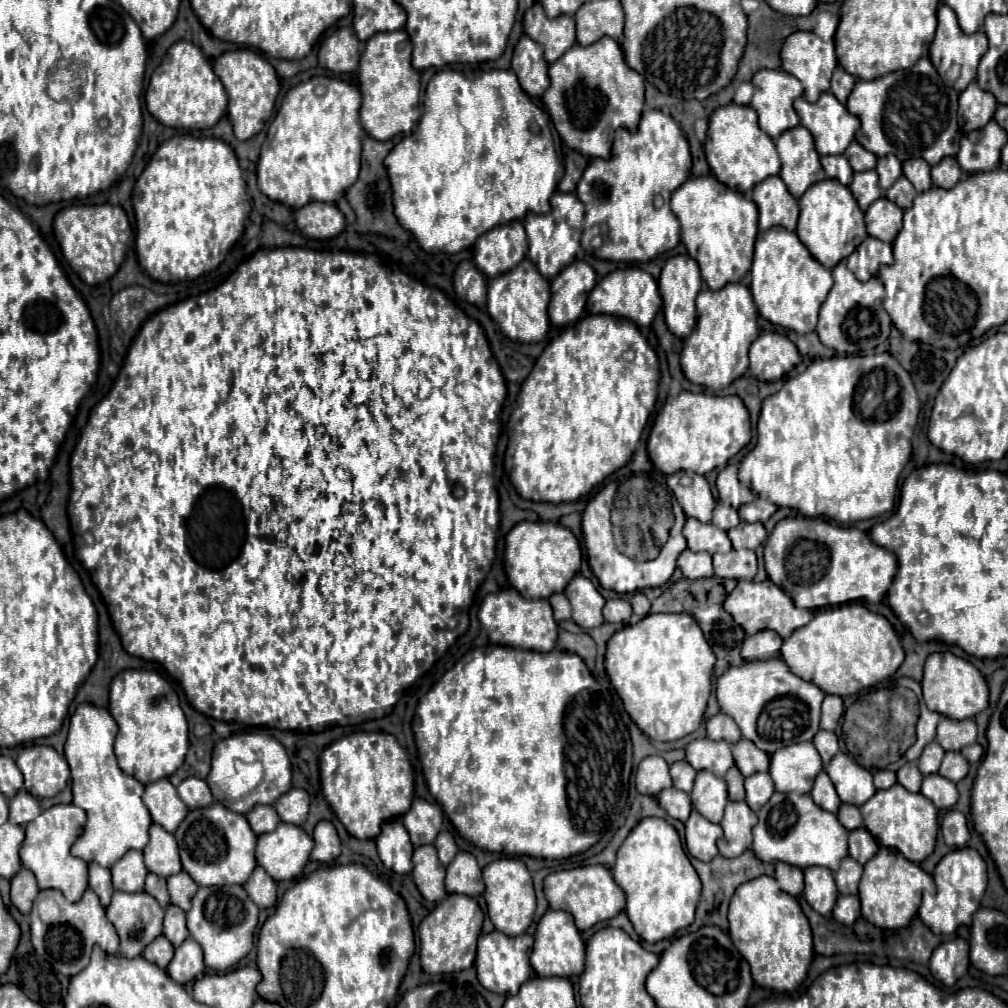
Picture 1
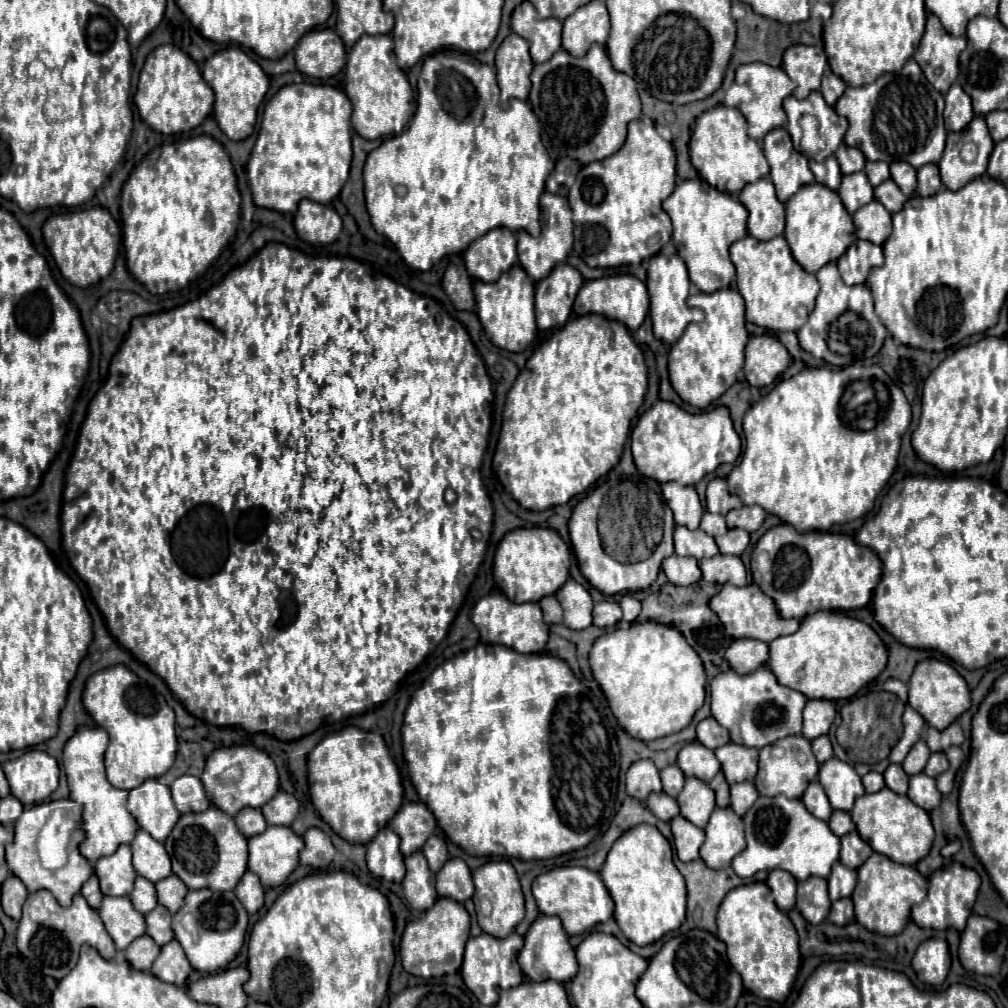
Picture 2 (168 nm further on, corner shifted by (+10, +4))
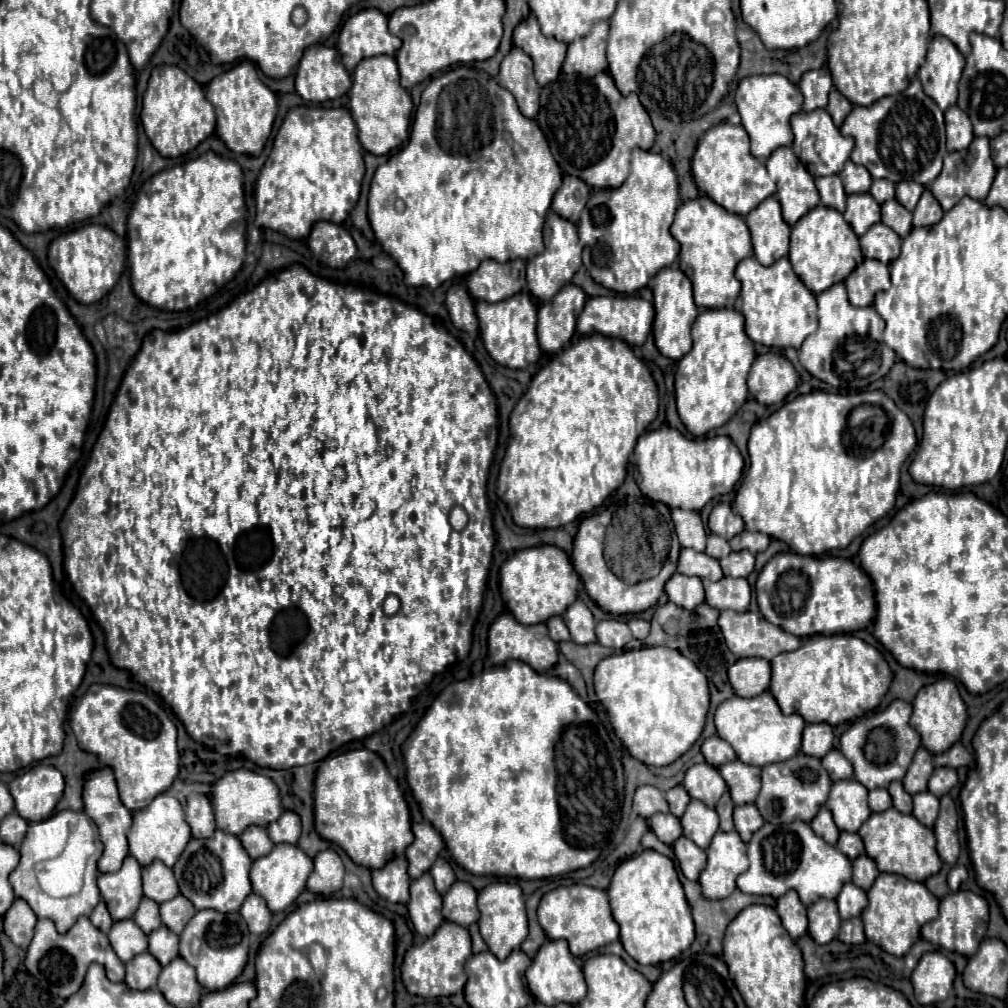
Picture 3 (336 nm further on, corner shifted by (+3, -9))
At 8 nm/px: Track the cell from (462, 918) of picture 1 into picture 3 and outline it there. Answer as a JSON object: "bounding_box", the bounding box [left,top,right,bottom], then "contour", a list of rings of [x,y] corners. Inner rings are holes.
{"bounding_box":[402,922,472,998],"contour":[[[442,922],[442,926],[434,932],[434,936],[426,938],[424,942],[412,946],[406,952],[402,962],[402,982],[410,994],[424,996],[424,998],[458,994],[466,984],[464,964],[470,956],[472,956],[472,948],[470,948],[468,930],[454,922]]]}

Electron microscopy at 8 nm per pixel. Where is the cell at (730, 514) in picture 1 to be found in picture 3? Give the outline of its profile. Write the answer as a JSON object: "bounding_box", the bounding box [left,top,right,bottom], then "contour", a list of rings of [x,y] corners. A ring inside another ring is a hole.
{"bounding_box":[706,534,732,558],"contour":[[[710,534],[708,536],[708,544],[706,544],[706,554],[708,556],[712,556],[712,558],[724,558],[726,554],[730,554],[732,550],[730,550],[730,544],[728,544],[728,540],[726,538],[722,538],[722,536],[716,536],[716,534]]]}

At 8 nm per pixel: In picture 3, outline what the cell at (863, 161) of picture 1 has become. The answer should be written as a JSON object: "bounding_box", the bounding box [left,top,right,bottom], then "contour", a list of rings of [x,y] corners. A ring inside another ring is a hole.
{"bounding_box":[840,160,872,194],"contour":[[[852,160],[846,162],[844,170],[840,172],[840,178],[842,178],[842,184],[844,184],[846,194],[864,194],[872,186],[870,172],[864,166],[854,164]]]}

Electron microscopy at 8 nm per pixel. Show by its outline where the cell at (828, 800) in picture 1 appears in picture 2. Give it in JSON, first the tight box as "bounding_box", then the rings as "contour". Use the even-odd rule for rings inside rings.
{"bounding_box":[801,781,831,821],"contour":[[[811,781],[811,785],[805,789],[801,801],[807,805],[807,811],[813,813],[815,817],[827,821],[831,817],[831,803],[823,791],[823,787],[819,785],[819,781]]]}

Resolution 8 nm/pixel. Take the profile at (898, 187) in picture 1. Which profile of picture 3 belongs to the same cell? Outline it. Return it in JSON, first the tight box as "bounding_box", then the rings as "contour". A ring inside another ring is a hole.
{"bounding_box":[882,200,912,238],"contour":[[[888,200],[882,204],[882,224],[890,226],[900,238],[906,238],[912,230],[912,212],[908,212],[896,200]]]}

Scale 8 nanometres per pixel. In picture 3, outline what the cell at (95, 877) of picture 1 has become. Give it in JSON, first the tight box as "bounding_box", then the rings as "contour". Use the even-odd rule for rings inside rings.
{"bounding_box":[90,902,112,934],"contour":[[[98,902],[98,906],[94,908],[94,912],[90,914],[90,922],[98,928],[98,930],[102,930],[104,934],[110,930],[110,926],[112,926],[112,918],[110,918],[110,914],[108,914],[108,910],[106,910],[106,904],[104,902]]]}

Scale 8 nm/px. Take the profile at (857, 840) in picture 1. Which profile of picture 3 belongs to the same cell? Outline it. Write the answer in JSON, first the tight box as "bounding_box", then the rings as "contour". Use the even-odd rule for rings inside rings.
{"bounding_box":[852,856,878,890],"contour":[[[858,856],[856,860],[852,860],[852,868],[854,868],[854,876],[852,876],[852,882],[862,888],[862,890],[870,890],[870,886],[874,884],[874,878],[878,878],[878,868],[874,864],[872,858],[868,856]]]}

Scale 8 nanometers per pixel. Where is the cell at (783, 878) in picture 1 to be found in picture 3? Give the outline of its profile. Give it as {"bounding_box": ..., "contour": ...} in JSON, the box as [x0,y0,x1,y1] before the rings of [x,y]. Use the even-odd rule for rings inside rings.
{"bounding_box":[776,890,808,940],"contour":[[[794,890],[786,892],[778,898],[776,912],[782,920],[782,926],[788,930],[792,940],[798,940],[808,932],[808,918],[806,918],[806,906],[800,902],[798,894]]]}

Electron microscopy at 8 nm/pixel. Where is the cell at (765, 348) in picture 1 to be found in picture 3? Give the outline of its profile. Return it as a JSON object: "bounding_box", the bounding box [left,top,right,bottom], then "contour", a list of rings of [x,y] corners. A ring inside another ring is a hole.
{"bounding_box":[748,352,798,406],"contour":[[[768,352],[756,358],[748,376],[748,388],[754,400],[764,406],[782,404],[796,390],[798,376],[790,360],[778,352]]]}

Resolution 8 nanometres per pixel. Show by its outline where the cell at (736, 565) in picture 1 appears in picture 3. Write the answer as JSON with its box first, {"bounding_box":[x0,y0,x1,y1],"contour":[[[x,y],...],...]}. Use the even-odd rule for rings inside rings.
{"bounding_box":[702,578,750,612],"contour":[[[722,578],[718,582],[702,580],[706,590],[706,604],[716,610],[746,612],[750,604],[750,586],[746,578]]]}

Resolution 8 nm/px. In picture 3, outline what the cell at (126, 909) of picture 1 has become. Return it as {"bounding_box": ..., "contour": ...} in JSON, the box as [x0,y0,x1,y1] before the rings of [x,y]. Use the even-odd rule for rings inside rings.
{"bounding_box":[108,920,148,962],"contour":[[[118,920],[108,932],[112,950],[122,962],[130,962],[136,954],[148,948],[146,934],[136,926],[134,920]]]}

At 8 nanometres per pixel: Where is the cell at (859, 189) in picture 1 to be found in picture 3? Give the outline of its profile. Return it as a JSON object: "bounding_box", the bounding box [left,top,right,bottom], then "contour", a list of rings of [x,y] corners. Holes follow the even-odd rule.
{"bounding_box":[844,194,880,236],"contour":[[[852,194],[848,196],[844,218],[854,228],[854,232],[862,236],[870,226],[880,222],[880,204],[870,194]]]}

